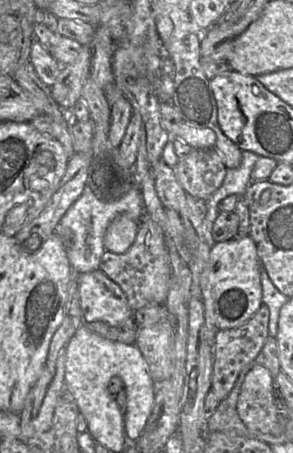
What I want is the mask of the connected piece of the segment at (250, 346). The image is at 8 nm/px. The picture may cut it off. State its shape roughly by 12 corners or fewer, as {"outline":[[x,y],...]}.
{"outline":[[270,309],[217,329],[212,391],[225,398],[269,337]]}

